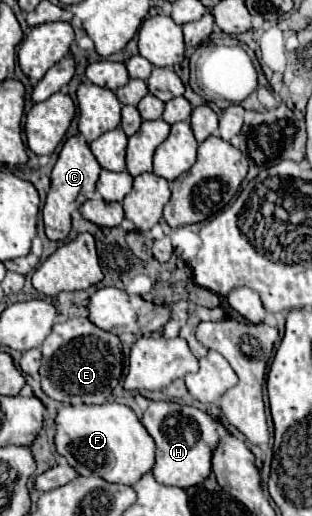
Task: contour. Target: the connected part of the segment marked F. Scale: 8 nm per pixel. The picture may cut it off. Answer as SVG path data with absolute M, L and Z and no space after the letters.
M118 402L102 406L68 406L58 410L56 450L68 458L68 464L82 476L98 476L106 482L134 486L154 468L154 440L136 418L136 414Z

